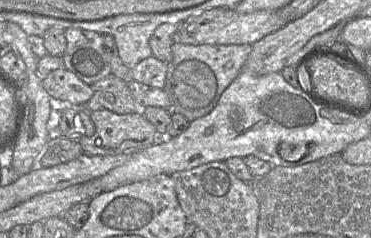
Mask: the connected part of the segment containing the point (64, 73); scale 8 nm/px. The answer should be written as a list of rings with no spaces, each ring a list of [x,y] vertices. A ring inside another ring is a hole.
[[[57,69],[42,80],[46,92],[55,102],[70,102],[84,106],[93,97],[94,91],[90,85],[65,69]]]

